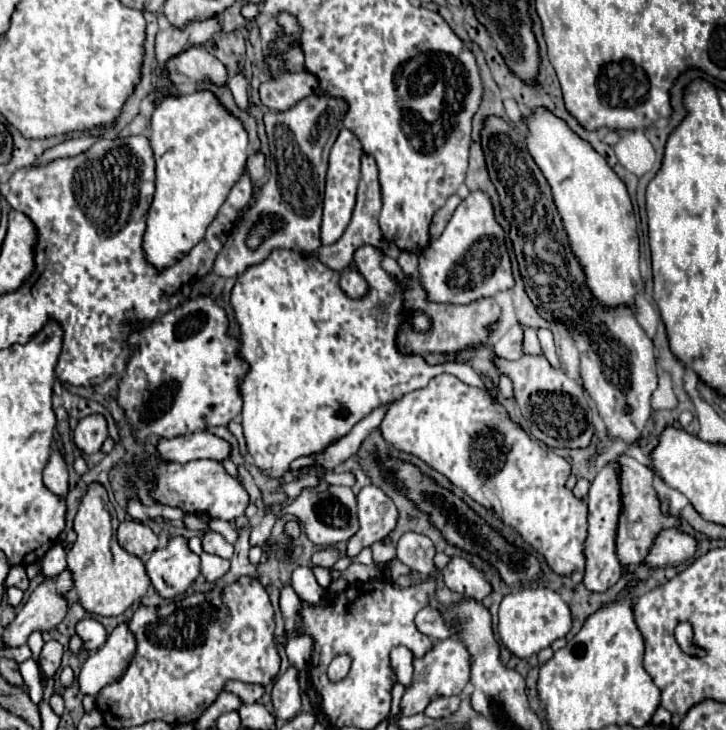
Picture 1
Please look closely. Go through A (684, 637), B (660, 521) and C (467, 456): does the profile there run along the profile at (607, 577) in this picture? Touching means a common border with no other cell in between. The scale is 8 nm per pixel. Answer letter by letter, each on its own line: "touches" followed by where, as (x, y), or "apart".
A: apart
B: touches (618, 517)
C: touches (586, 537)

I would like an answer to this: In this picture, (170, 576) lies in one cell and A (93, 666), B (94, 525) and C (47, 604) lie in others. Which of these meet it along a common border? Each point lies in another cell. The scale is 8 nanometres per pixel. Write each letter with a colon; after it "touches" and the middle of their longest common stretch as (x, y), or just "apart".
A: apart
B: touches (147, 574)
C: apart

